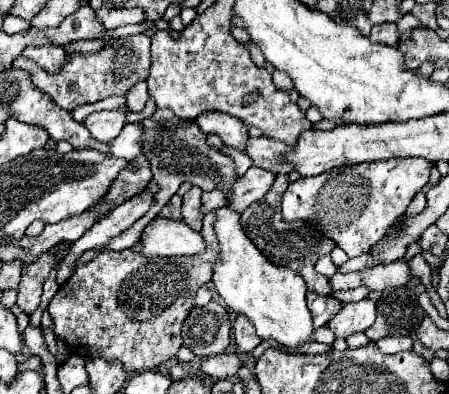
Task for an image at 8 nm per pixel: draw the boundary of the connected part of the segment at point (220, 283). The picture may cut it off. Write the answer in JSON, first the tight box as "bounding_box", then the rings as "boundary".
{"bounding_box":[214,207,314,353],"boundary":[[[228,207],[216,211],[214,231],[220,243],[220,263],[214,267],[214,287],[224,299],[224,303],[234,311],[246,315],[254,327],[256,335],[266,341],[276,341],[298,353],[306,343],[314,341],[312,313],[306,307],[306,283],[288,267],[276,267],[256,249],[256,245],[244,235],[240,227],[240,215]]]}

